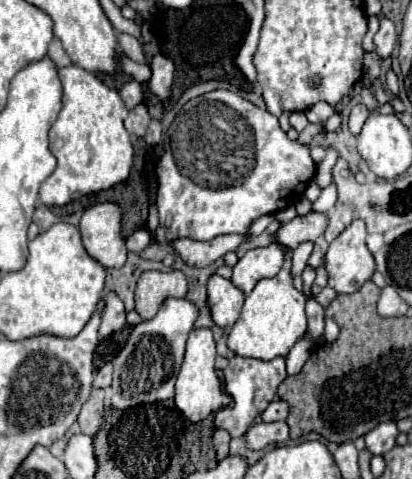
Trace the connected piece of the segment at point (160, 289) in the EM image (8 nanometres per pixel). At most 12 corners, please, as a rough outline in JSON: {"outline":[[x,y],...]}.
{"outline":[[146,271],[136,311],[152,319],[166,297],[184,297],[182,271]]}

